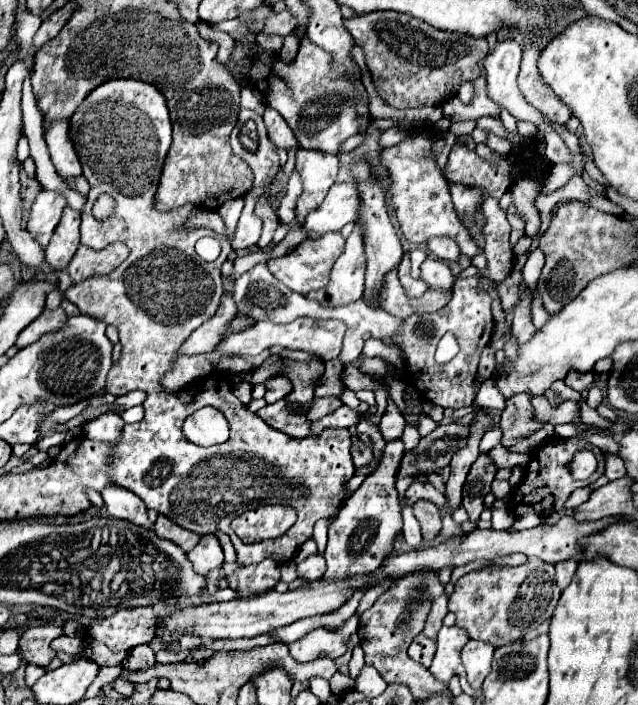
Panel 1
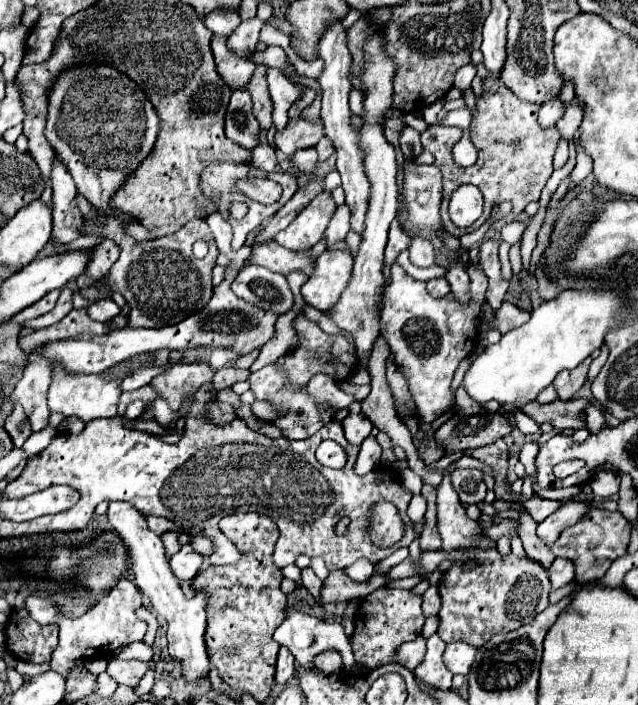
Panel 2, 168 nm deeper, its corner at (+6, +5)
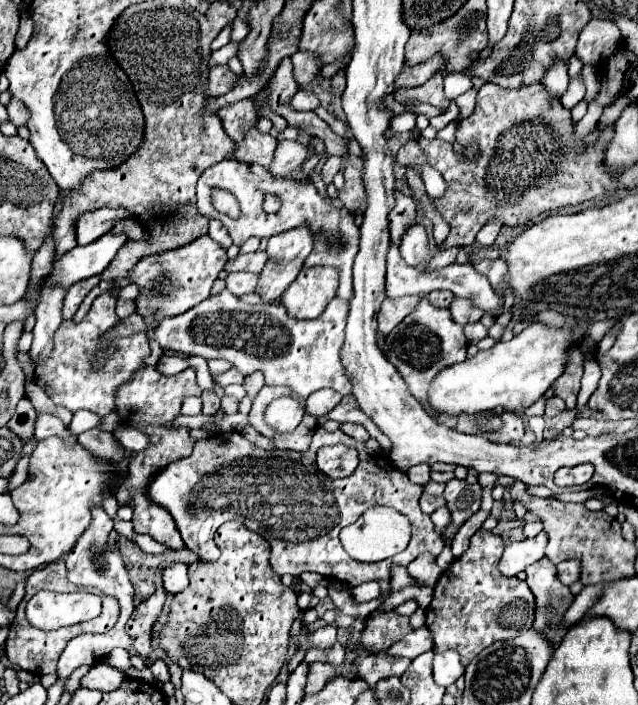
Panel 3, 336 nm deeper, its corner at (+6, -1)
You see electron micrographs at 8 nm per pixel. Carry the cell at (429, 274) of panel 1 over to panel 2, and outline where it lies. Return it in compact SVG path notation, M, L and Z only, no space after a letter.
M414 237L412 245L408 247L408 251L410 251L410 261L416 267L430 267L430 265L434 265L434 247L432 247L432 243L428 239Z

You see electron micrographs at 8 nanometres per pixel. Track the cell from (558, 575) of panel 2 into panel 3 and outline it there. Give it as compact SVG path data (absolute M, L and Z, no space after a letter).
M562 561L558 565L558 579L564 583L564 585L572 585L574 581L578 581L578 575L580 575L580 563L578 561Z

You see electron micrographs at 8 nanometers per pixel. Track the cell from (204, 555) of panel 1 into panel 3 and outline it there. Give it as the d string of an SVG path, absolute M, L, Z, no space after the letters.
M172 563L162 573L164 591L170 595L176 595L188 587L188 565L184 563Z

